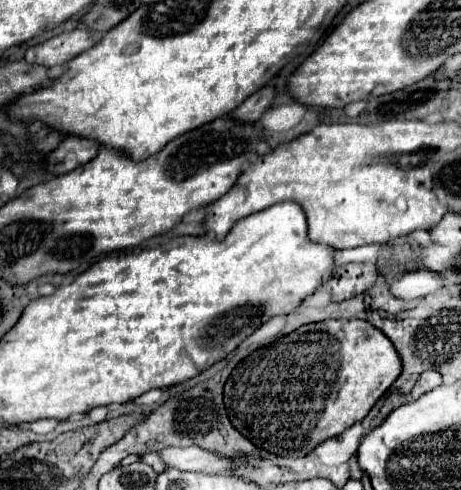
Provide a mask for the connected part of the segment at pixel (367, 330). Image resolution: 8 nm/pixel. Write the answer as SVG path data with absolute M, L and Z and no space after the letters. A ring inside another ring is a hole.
M360 318L322 320L298 328L270 346L262 346L238 362L224 384L224 404L232 426L258 448L276 456L298 458L308 454L320 442L342 434L356 420L362 420L374 402L398 378L400 370L400 356L396 354L392 342L372 324Z

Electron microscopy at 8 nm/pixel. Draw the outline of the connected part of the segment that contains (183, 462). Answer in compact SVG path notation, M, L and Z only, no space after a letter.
M198 446L190 448L164 448L158 452L162 462L168 468L190 470L190 472L204 472L216 474L220 470L230 470L232 462L224 462L224 458L216 458L216 454L208 450L200 450Z

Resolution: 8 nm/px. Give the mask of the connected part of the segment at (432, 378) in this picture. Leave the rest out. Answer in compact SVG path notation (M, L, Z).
M426 370L426 372L420 374L418 382L414 384L414 388L412 388L412 392L410 392L410 398L418 398L418 396L422 396L424 392L430 392L430 390L434 390L434 388L440 386L440 384L442 384L442 376L440 376L436 370Z

